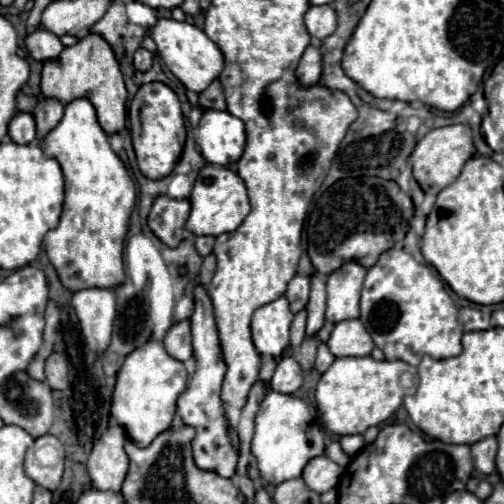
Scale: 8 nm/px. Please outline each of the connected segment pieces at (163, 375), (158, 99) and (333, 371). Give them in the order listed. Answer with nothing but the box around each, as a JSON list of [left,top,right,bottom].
[[111,341,187,447],[131,83,187,179],[315,357,417,436]]

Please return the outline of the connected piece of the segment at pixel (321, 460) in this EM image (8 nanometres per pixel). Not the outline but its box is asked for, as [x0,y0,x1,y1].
[303,455,343,493]

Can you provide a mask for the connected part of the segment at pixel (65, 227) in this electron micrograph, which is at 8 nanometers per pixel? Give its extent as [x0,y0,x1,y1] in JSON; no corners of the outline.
[41,97,135,291]

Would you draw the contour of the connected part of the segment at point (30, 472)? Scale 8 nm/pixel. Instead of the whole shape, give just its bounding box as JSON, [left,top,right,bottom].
[25,435,65,491]

